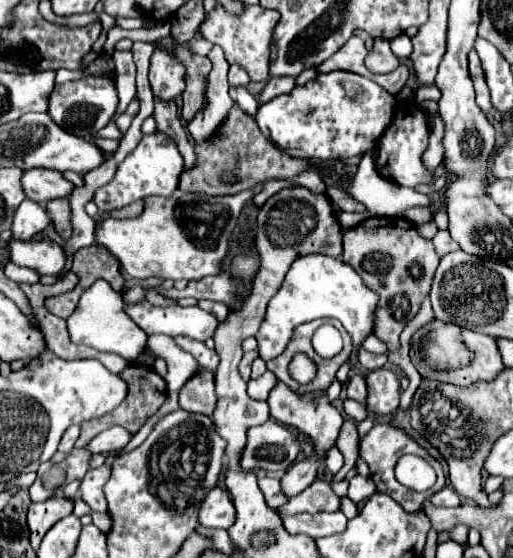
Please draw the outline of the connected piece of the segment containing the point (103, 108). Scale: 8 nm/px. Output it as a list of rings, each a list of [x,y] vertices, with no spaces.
[[[85,77],[81,81],[71,81],[63,85],[55,85],[51,97],[49,97],[49,115],[51,119],[67,129],[73,135],[93,135],[99,129],[103,129],[113,115],[117,113],[119,107],[119,97],[117,97],[117,87],[113,79],[109,77]]]

